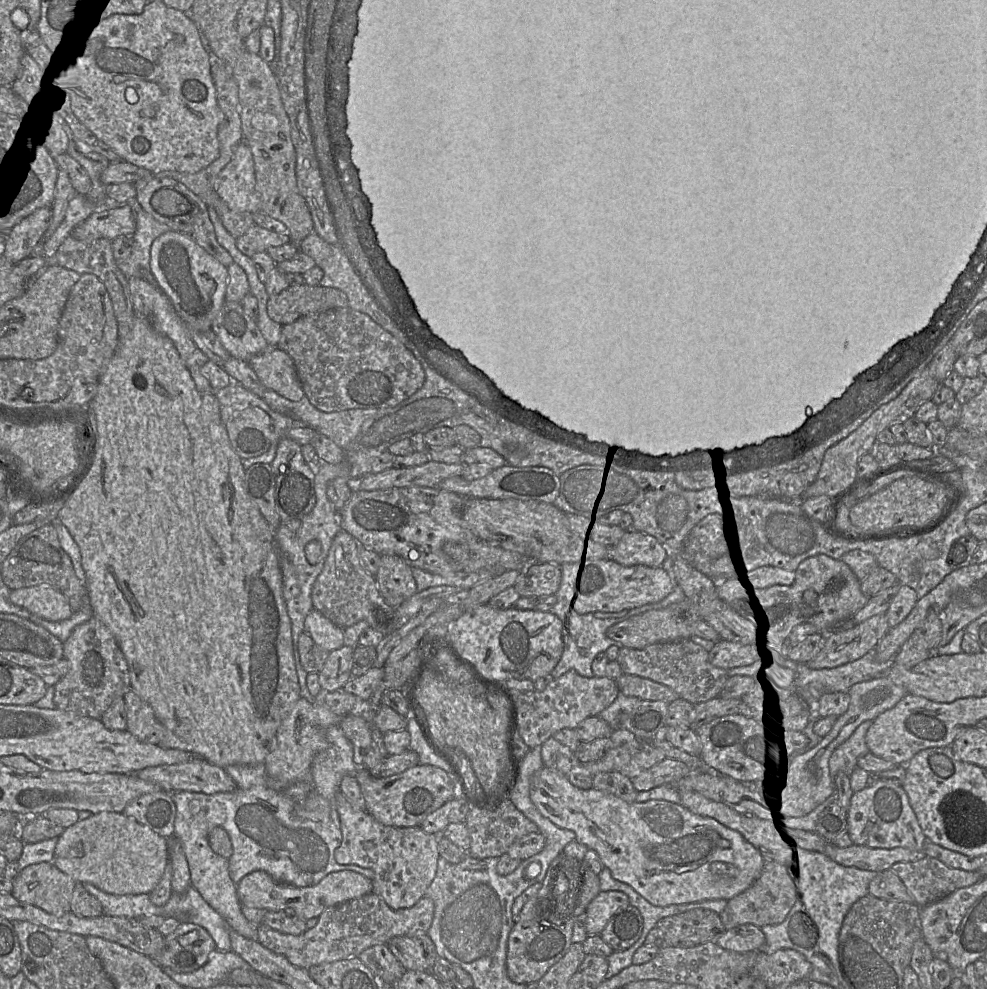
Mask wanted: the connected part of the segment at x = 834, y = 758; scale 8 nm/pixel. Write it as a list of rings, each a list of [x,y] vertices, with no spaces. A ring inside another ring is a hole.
[[[873,720],[862,722],[854,733],[834,750],[829,760],[829,769],[833,780],[838,773],[851,776],[858,766],[859,758],[869,752],[866,744],[866,733],[872,723]]]

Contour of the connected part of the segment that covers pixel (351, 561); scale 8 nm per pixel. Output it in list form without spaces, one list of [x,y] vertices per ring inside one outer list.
[[[342,530],[335,536],[323,570],[313,585],[314,609],[342,629],[366,621],[383,635],[390,634],[394,630],[395,608],[386,603],[377,588],[375,577],[362,567],[359,551],[359,542],[348,532]]]

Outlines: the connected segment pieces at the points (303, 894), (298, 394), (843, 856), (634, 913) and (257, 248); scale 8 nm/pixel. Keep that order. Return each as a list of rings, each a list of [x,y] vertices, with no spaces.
[[[348,870],[330,873],[320,883],[309,887],[296,887],[279,883],[264,871],[255,871],[246,875],[236,888],[241,905],[263,909],[267,912],[285,911],[288,915],[304,921],[319,918],[326,909],[367,895],[372,890],[371,880]]]
[[[267,347],[248,364],[267,389],[291,401],[305,396],[293,359],[279,347]]]
[[[834,843],[828,844],[824,853],[840,865],[875,872],[891,869],[898,862],[915,862],[926,857],[924,851],[902,847],[884,849],[853,844],[842,848]]]
[[[629,904],[612,915],[600,936],[613,951],[624,951],[638,941],[642,929],[643,919],[639,910]]]
[[[254,224],[236,240],[236,245],[244,255],[253,257],[257,253],[266,252],[269,248],[279,247],[291,242],[289,235],[282,235]]]

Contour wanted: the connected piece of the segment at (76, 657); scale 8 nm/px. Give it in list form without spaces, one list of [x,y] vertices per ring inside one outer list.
[[[96,617],[78,625],[64,642],[64,656],[70,663],[70,670],[54,686],[56,708],[78,715],[100,719],[104,712],[117,698],[123,698],[131,690],[130,672],[127,660],[120,649],[113,633]]]

